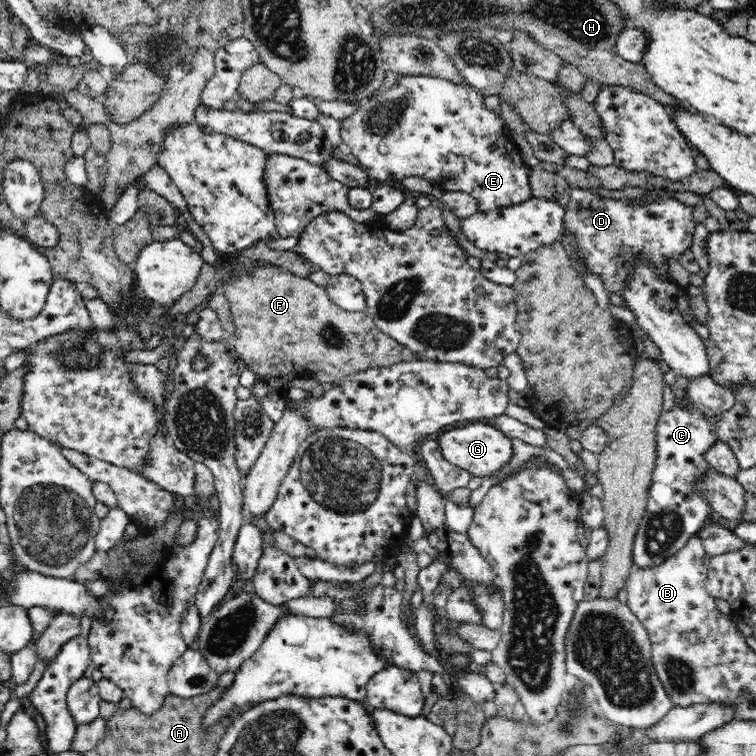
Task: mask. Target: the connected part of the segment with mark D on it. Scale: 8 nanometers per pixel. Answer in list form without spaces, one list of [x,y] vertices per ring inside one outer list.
[[[571,188],[569,190],[570,200],[565,207],[563,216],[563,235],[568,233],[574,237],[576,243],[576,255],[580,262],[584,263],[584,268],[594,275],[598,275],[604,281],[605,288],[618,292],[628,276],[628,268],[624,264],[628,264],[636,254],[646,256],[648,260],[652,260],[658,268],[660,274],[666,274],[666,258],[678,258],[686,251],[690,250],[694,236],[694,227],[697,225],[692,217],[692,207],[684,206],[684,203],[674,200],[660,200],[654,204],[642,204],[640,208],[632,208],[630,204],[622,202],[622,200],[600,200],[595,192],[591,190],[580,190],[580,188]]]

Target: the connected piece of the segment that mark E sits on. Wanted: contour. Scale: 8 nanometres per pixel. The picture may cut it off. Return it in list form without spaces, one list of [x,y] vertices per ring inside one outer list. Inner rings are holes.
[[[403,76],[393,88],[380,93],[377,97],[372,97],[362,102],[361,107],[355,111],[349,117],[340,120],[341,121],[341,136],[342,141],[346,146],[350,147],[350,153],[360,160],[360,164],[364,164],[367,168],[367,174],[369,178],[376,180],[402,180],[408,178],[408,176],[424,176],[428,178],[430,182],[436,184],[438,188],[442,188],[445,192],[456,192],[456,190],[462,190],[466,194],[470,195],[475,200],[475,206],[482,212],[496,211],[506,207],[514,206],[528,199],[532,199],[532,187],[529,184],[528,166],[522,162],[522,158],[518,156],[518,150],[514,144],[510,144],[508,140],[508,134],[504,132],[504,122],[495,112],[486,110],[484,108],[484,98],[482,94],[478,94],[473,86],[468,85],[466,81],[455,83],[445,80],[440,77],[432,76]]]

